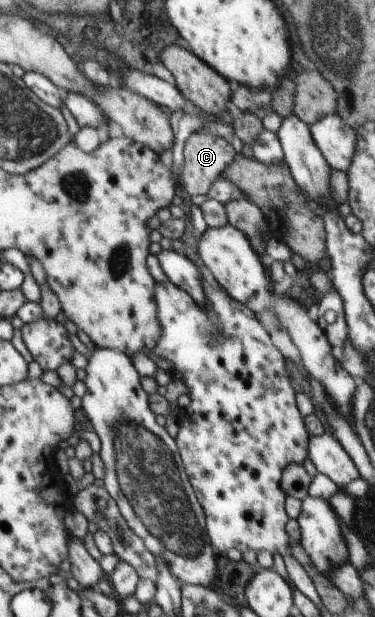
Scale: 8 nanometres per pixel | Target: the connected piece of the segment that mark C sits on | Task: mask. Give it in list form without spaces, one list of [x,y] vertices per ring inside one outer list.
[[[202,130],[188,138],[184,166],[179,182],[195,200],[205,199],[212,183],[220,177],[237,155],[226,139]]]

